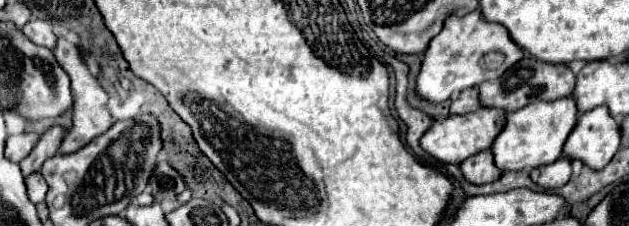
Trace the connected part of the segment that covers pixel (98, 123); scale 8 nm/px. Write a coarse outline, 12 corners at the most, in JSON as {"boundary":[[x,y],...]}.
{"boundary":[[56,46],[72,80],[72,128],[60,152],[70,154],[112,124],[108,92],[90,74],[80,48]]}

